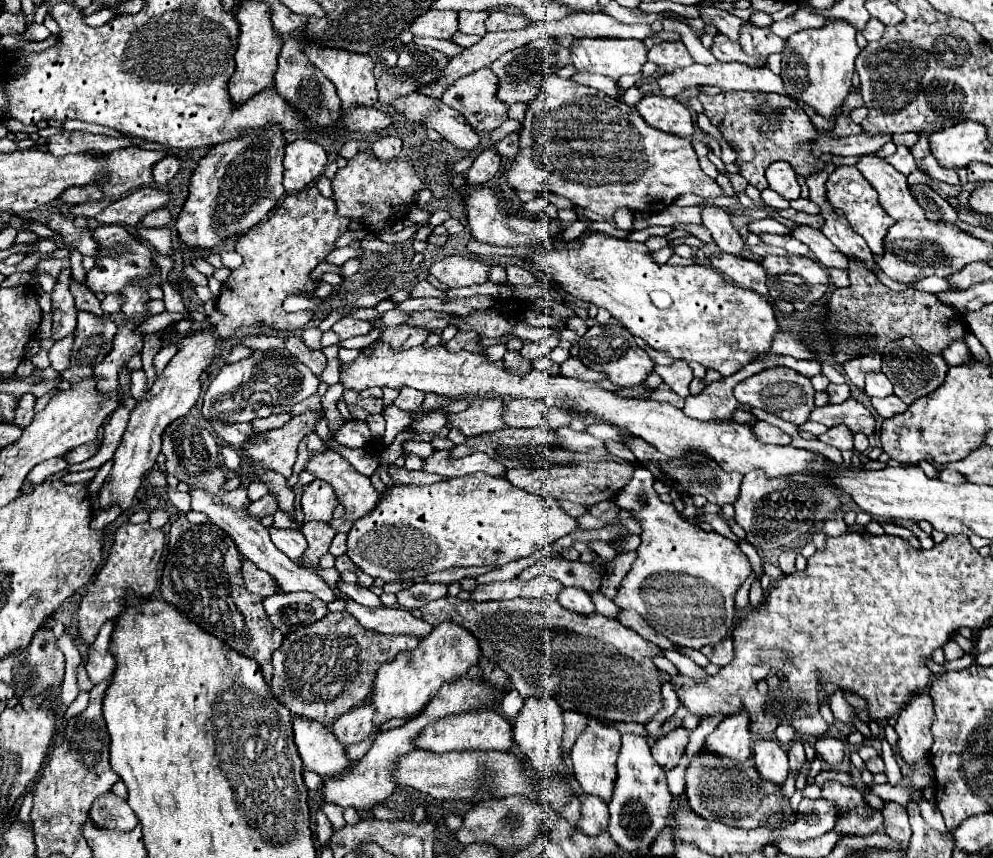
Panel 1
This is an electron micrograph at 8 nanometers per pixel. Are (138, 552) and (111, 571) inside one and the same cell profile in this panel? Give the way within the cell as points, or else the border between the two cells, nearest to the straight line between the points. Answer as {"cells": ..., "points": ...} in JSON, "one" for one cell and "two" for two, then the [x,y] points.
{"cells":"one","points":[[124,564]]}

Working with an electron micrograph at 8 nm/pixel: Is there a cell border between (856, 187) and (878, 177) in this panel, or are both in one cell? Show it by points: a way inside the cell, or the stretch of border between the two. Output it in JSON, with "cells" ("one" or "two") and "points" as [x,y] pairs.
{"cells":"two","points":[[855,166],[863,175],[864,180],[867,180],[868,184],[871,184],[872,188],[876,189],[881,207],[890,216]]}

